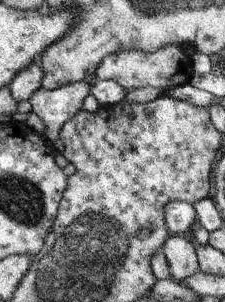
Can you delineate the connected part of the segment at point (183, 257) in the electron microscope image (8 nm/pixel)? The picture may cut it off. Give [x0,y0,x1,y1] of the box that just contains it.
[162,235,200,285]

